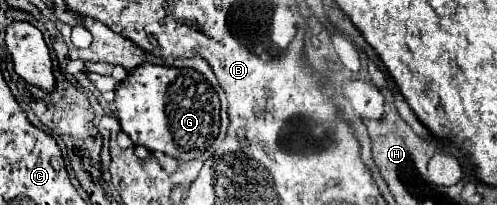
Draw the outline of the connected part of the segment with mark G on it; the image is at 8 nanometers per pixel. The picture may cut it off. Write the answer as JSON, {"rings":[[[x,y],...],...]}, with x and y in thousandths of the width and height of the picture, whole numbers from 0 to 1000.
{"rings":[[[290,302],[237,410],[229,556],[270,712],[326,741],[362,790],[402,771],[435,683],[443,615],[443,488],[427,410],[386,332],[338,332]]]}

